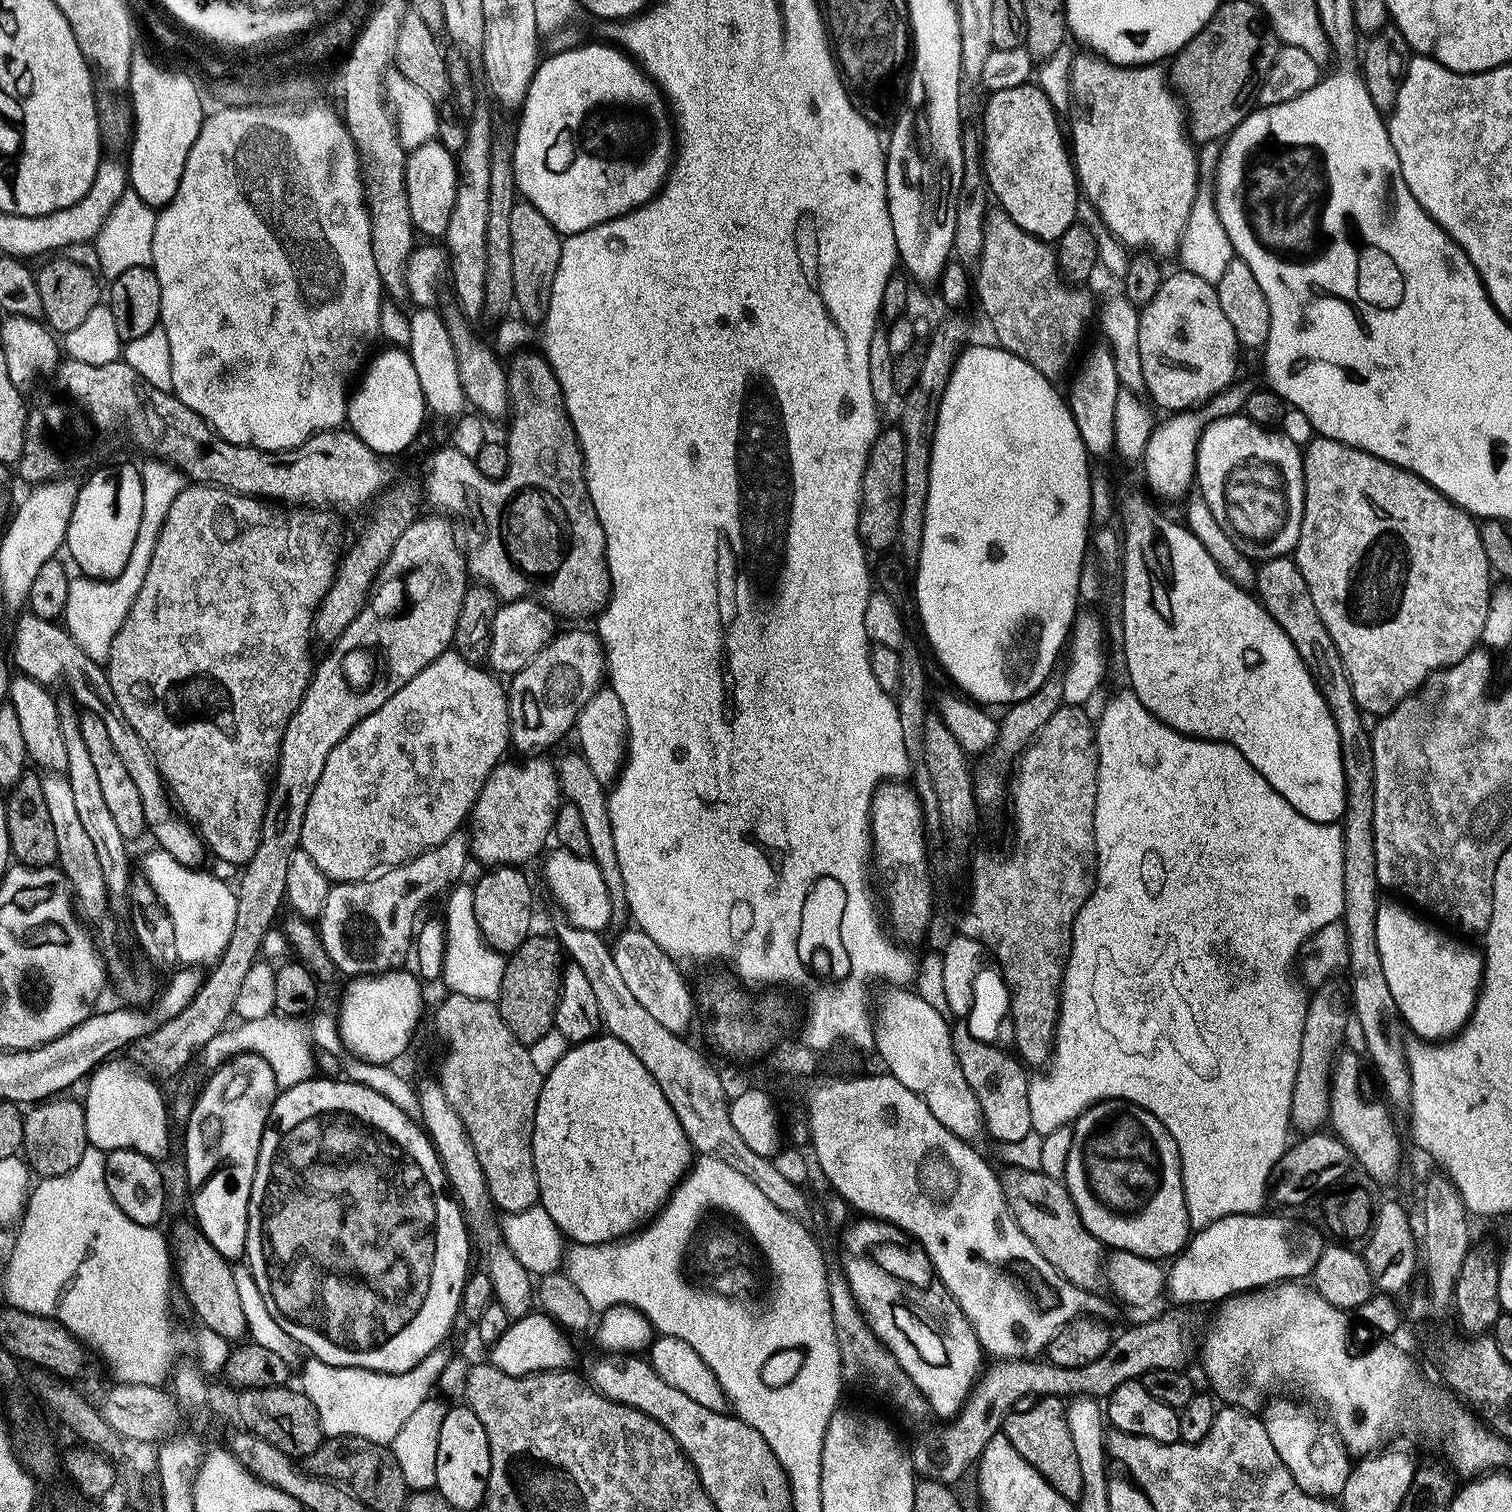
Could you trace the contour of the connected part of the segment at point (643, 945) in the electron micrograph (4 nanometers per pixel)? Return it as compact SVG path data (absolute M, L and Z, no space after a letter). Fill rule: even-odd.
M628 926L628 929L615 941L611 941L612 957L614 966L622 973L630 994L634 999L648 1011L657 1021L666 1026L666 1030L677 1034L687 1033L687 1028L692 1024L692 992L680 973L680 968L673 957L667 956L642 929L635 926Z

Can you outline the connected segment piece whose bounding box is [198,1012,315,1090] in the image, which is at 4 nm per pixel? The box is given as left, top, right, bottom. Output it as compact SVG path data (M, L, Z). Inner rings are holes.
M279 1013L266 1015L265 1018L256 1018L241 1021L238 1027L225 1028L214 1036L200 1049L198 1060L201 1060L207 1070L215 1070L229 1058L236 1058L238 1054L242 1056L254 1055L261 1057L274 1072L277 1089L283 1090L293 1088L294 1085L313 1077L314 1070L314 1048L311 1043L310 1034L307 1027L299 1019L284 1017Z

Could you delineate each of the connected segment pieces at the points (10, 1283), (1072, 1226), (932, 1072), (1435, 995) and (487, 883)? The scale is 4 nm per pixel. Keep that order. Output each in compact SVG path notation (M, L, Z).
M89 1146L86 1154L82 1154L82 1162L70 1170L70 1174L61 1176L46 1176L39 1181L40 1185L31 1189L27 1205L22 1219L19 1221L20 1233L16 1236L16 1245L8 1256L8 1269L4 1272L4 1292L13 1309L21 1312L29 1312L35 1316L51 1316L66 1330L70 1330L79 1338L93 1353L96 1352L104 1359L106 1367L112 1371L112 1380L118 1384L141 1384L142 1386L160 1386L171 1377L174 1371L176 1359L176 1336L168 1332L168 1274L170 1278L170 1244L160 1233L159 1227L147 1228L138 1226L110 1198L110 1190L106 1186L106 1170L104 1169L105 1153L100 1149Z
M1009 1167L1006 1172L1002 1176L1004 1196L1022 1234L1026 1234L1026 1238L1038 1246L1042 1258L1046 1258L1046 1262L1050 1262L1050 1266L1054 1266L1062 1278L1074 1286L1085 1288L1087 1292L1099 1293L1100 1287L1103 1289L1106 1284L1106 1248L1098 1238L1094 1238L1094 1234L1090 1234L1090 1230L1086 1230L1086 1222L1082 1222L1078 1206L1074 1206L1074 1198L1070 1198L1064 1181L1047 1177L1041 1171Z
M892 990L889 992L892 993L885 998L884 1005L878 1010L875 1009L874 1012L874 1052L884 1059L884 1064L888 1067L885 1068L887 1075L898 1078L898 1082L902 1082L906 1090L918 1094L918 1098L922 1098L922 1102L930 1106L930 1114L934 1114L934 1118L938 1118L938 1122L942 1122L946 1130L950 1130L967 1144L979 1145L979 1140L985 1139L986 1136L982 1106L974 1090L970 1090L970 1082L966 1082L966 1077L958 1066L958 1058L954 1054L952 1045L952 1028L947 1024L949 1021L917 996L915 991Z
M1380 902L1376 905L1376 945L1378 958L1382 958L1382 974L1386 974L1386 982L1390 985L1390 994L1394 998L1400 1019L1407 1031L1416 1035L1413 1037L1424 1042L1451 1040L1464 1029L1464 1023L1471 1018L1476 999L1480 997L1480 986L1484 979L1484 957L1477 949L1475 952L1470 945L1463 944L1460 941L1463 939L1449 934L1443 927L1427 919L1419 920L1411 907L1400 904Z
M497 865L473 885L474 916L487 944L505 956L528 939L532 928L532 884L515 865Z

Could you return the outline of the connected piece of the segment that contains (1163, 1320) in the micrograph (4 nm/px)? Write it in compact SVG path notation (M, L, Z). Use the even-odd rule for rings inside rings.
M1183 1306L1169 1307L1169 1312L1164 1312L1161 1316L1156 1316L1153 1320L1148 1320L1145 1324L1136 1324L1133 1328L1128 1328L1124 1333L1117 1335L1112 1341L1112 1345L1102 1354L1102 1358L1097 1358L1094 1362L1089 1362L1087 1366L1077 1368L1063 1368L1057 1364L1047 1362L1037 1362L1030 1360L1001 1360L997 1359L992 1365L985 1367L981 1371L976 1385L972 1387L972 1392L968 1396L967 1402L961 1406L959 1412L947 1421L948 1424L941 1430L940 1436L924 1436L916 1445L911 1445L910 1455L912 1458L912 1470L917 1477L926 1480L937 1480L949 1486L956 1486L960 1478L979 1461L980 1455L988 1451L988 1443L995 1436L1001 1435L1002 1425L1009 1412L1013 1411L1021 1403L1023 1396L1028 1398L1043 1398L1045 1396L1058 1396L1061 1398L1075 1398L1077 1396L1091 1396L1093 1398L1107 1398L1122 1382L1140 1380L1150 1370L1162 1370L1163 1368L1187 1369L1188 1363L1192 1360L1192 1352L1198 1348L1198 1328L1196 1332L1196 1320L1191 1316L1189 1309Z

